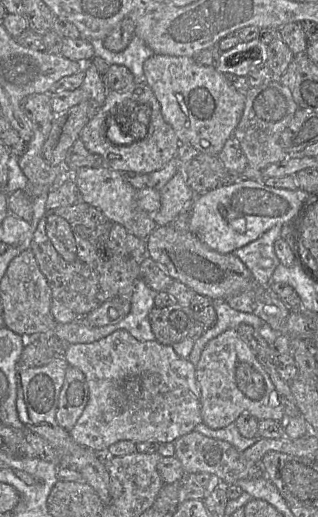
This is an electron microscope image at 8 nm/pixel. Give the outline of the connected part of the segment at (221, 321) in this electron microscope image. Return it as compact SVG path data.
M225 300L213 301L216 312L216 322L212 327L208 328L202 336L195 340L193 349L187 358L195 366L200 360L201 353L206 344L219 334L228 329L237 329L240 324L248 324L256 330L259 330L263 323L265 323L258 316L231 308Z

